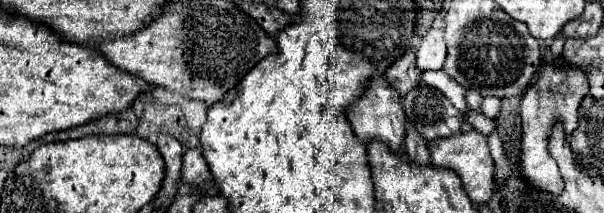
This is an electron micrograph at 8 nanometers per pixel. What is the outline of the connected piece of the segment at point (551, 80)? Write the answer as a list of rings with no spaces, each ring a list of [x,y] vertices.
[[[552,62],[540,68],[540,78],[534,86],[530,86],[520,104],[522,116],[522,148],[518,156],[520,176],[530,184],[536,186],[540,192],[560,194],[564,182],[558,170],[556,160],[548,152],[548,140],[556,122],[562,122],[566,136],[570,136],[578,126],[578,106],[588,94],[588,78],[580,68],[568,68],[568,72],[560,72]]]

